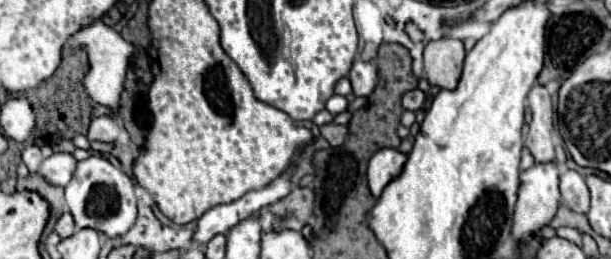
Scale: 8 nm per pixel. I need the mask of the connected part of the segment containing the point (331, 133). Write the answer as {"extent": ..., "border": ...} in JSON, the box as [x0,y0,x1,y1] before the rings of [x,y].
{"extent":[320,123,348,147],"border":[[[330,123],[330,125],[320,127],[320,133],[322,133],[322,137],[324,137],[332,147],[340,147],[340,145],[348,139],[348,125]]]}

